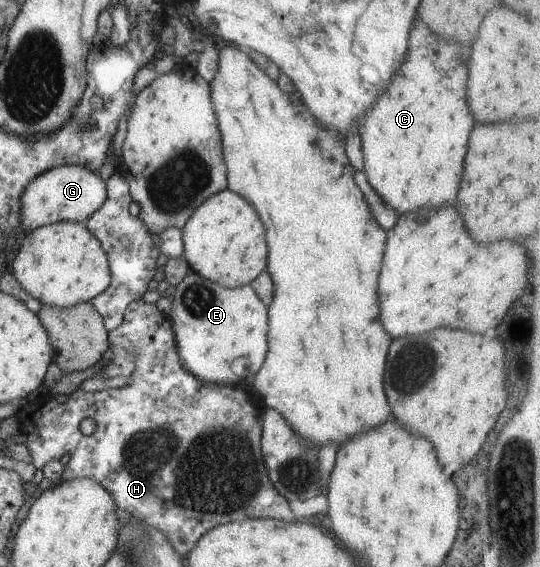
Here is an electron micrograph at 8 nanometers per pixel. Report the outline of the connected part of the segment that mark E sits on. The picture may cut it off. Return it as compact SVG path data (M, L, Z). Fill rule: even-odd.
M188 269L187 273L179 280L174 288L174 292L169 297L171 301L171 312L168 315L169 321L171 322L173 333L175 336L175 345L177 355L179 356L182 366L196 378L199 378L203 383L214 383L219 385L234 385L240 384L242 378L246 378L246 382L249 381L250 377L260 368L260 365L265 359L267 351L267 318L266 318L266 307L254 294L251 286L242 285L233 289L225 289L220 285L217 285L211 280L206 280L201 276L198 276L192 269Z

